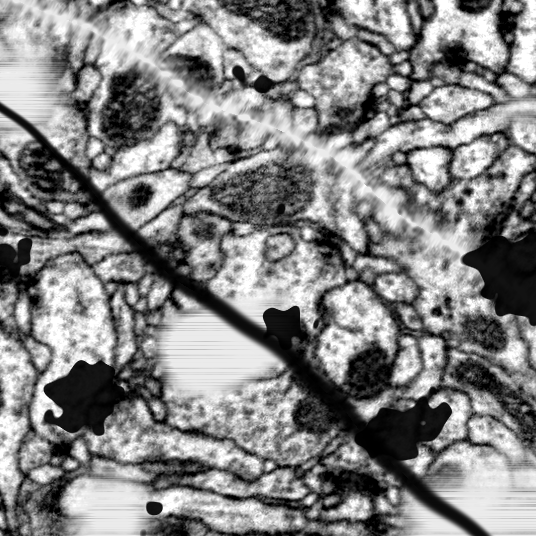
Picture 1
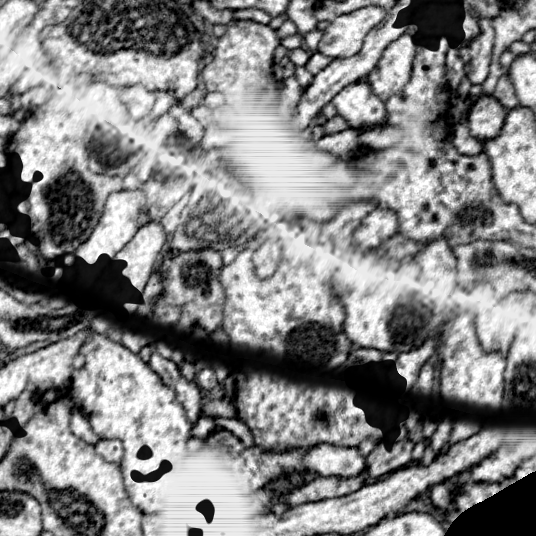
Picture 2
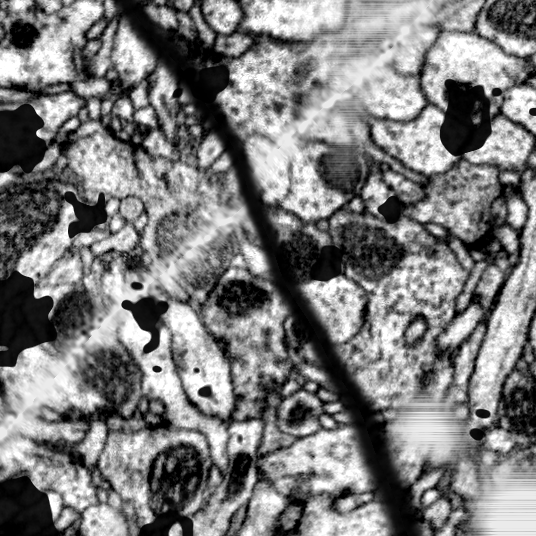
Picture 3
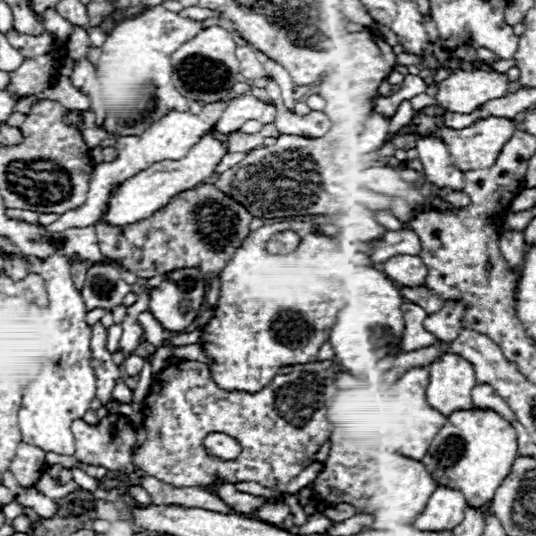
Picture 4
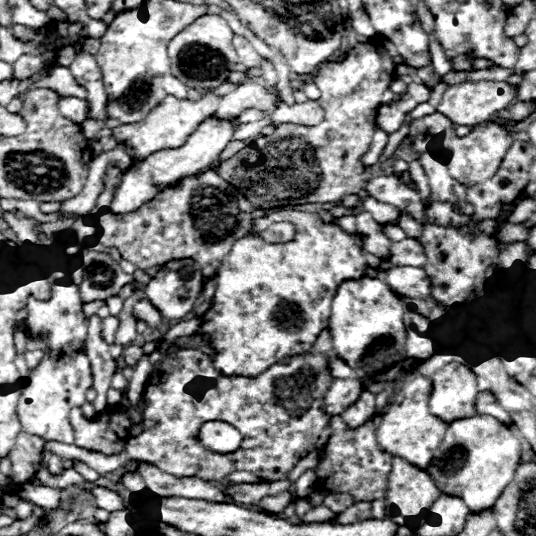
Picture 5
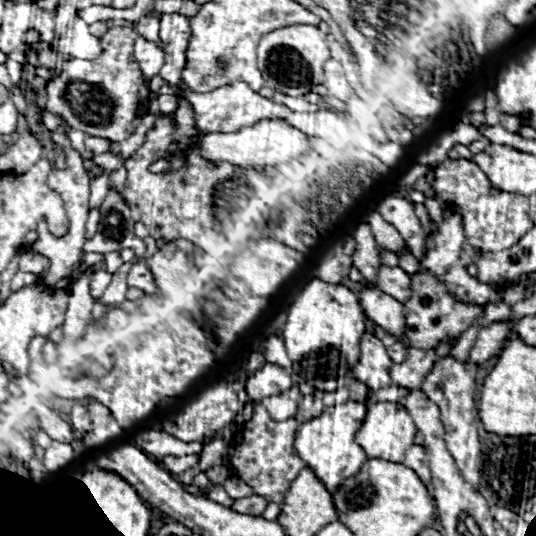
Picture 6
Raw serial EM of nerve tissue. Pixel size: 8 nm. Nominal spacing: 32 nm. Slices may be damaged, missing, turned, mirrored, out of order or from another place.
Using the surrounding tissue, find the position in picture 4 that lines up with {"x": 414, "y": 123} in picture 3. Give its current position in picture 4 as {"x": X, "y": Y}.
{"x": 423, "y": 408}

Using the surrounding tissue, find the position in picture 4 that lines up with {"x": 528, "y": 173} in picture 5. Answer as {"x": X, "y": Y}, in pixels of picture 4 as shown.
{"x": 526, "y": 163}

